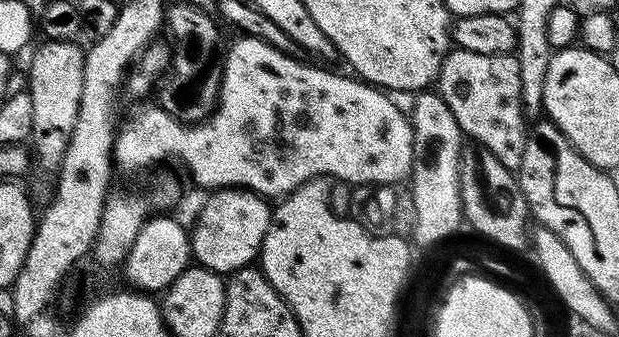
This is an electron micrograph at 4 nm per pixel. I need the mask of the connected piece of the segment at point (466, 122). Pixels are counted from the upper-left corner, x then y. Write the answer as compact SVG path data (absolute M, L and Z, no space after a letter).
M450 49L441 65L435 90L451 108L466 139L474 138L478 147L491 152L491 156L495 156L503 168L520 171L527 137L527 119L521 104L519 60L516 56L483 56L480 52Z

